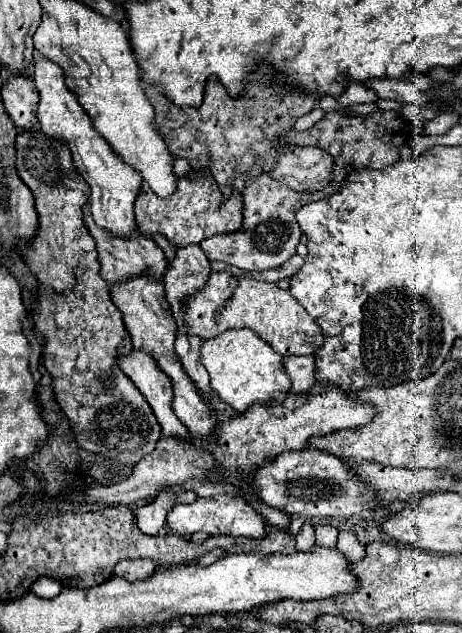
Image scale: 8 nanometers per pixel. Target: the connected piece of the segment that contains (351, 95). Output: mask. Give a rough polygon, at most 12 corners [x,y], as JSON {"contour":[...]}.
{"contour":[[349,83],[337,101],[343,107],[375,103],[365,83]]}

